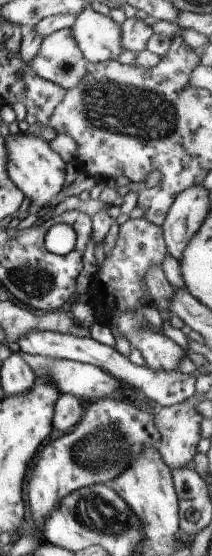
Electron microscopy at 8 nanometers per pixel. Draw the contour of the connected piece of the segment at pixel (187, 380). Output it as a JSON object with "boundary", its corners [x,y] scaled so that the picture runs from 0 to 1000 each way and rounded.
{"boundary":[[[151,595],[123,599],[75,613],[94,622],[94,633],[123,638],[184,638],[198,642],[245,642],[245,646],[297,646],[434,655],[514,671],[557,685],[642,696],[670,703],[675,710],[741,725],[750,732],[816,730],[925,709],[920,674],[877,674],[844,665],[830,667],[726,667],[698,660],[646,658],[604,646],[604,640],[566,637],[547,628],[500,619],[481,619],[439,608],[373,608],[354,603],[288,601],[250,595]]]}

